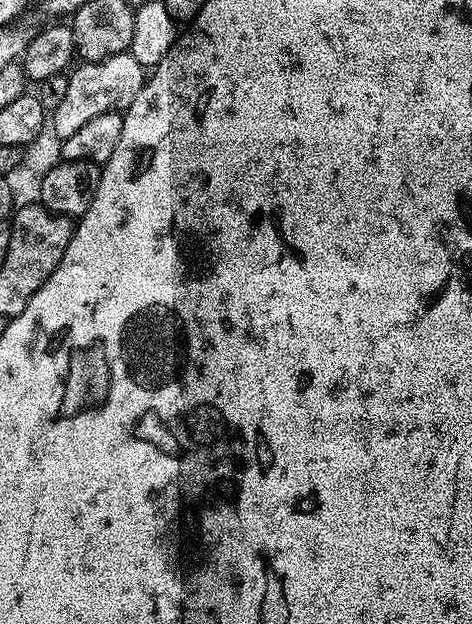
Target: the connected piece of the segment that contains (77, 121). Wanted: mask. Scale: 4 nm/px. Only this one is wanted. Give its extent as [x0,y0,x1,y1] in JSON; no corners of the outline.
[49,51,145,141]

